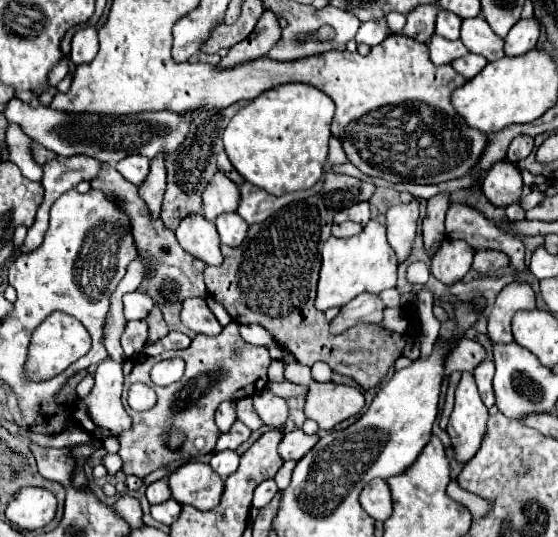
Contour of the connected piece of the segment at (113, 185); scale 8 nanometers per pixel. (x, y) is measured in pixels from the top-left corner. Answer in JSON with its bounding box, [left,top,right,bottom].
[91,165,207,303]

